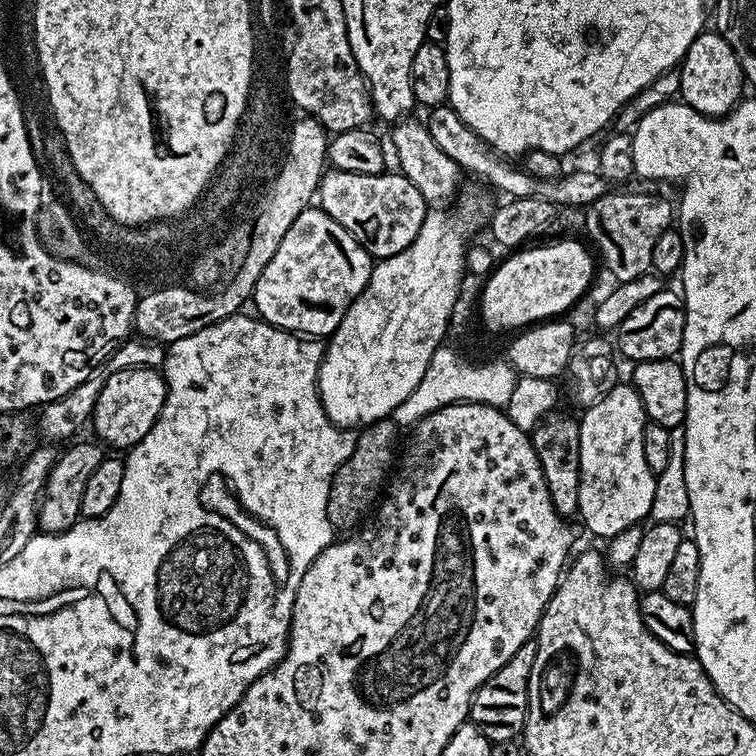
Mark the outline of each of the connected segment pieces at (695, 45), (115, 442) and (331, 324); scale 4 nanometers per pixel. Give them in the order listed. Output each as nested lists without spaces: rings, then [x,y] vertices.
[[[705,30],[698,38],[694,38],[694,42],[690,42],[690,50],[686,50],[678,69],[681,76],[679,99],[704,116],[719,118],[726,115],[745,95],[744,72],[730,42],[719,31]]]
[[[135,367],[110,375],[92,410],[90,428],[96,431],[95,439],[112,450],[131,450],[158,422],[167,393],[163,371],[155,367]]]
[[[305,206],[294,218],[286,238],[252,291],[255,315],[275,328],[327,338],[342,322],[346,310],[362,294],[372,273],[373,257],[345,228],[319,206]]]

